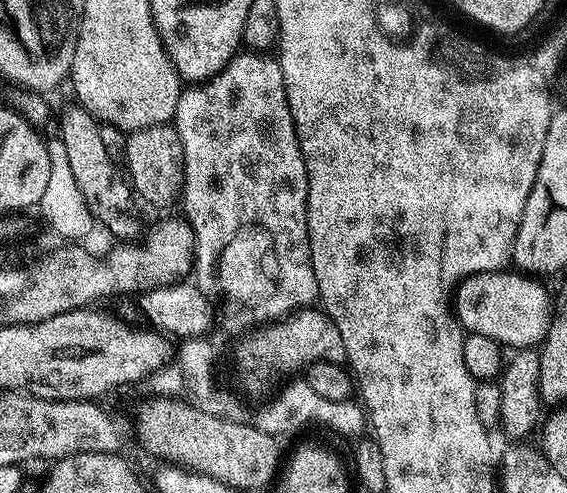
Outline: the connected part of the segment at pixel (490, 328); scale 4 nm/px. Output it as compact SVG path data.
M506 268L490 270L459 282L452 309L466 334L488 336L488 340L496 340L503 348L537 347L546 339L546 329L550 327L551 295L546 295L537 277L526 272L509 274L508 271Z

